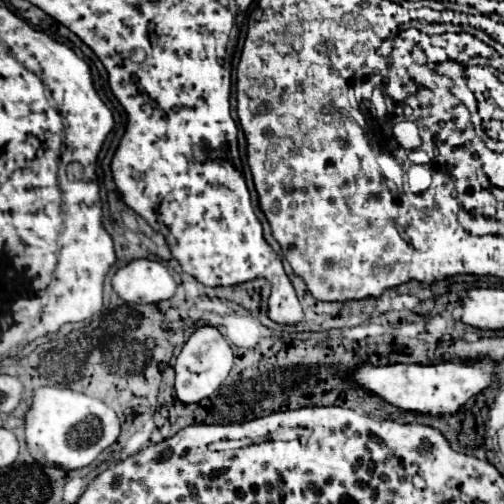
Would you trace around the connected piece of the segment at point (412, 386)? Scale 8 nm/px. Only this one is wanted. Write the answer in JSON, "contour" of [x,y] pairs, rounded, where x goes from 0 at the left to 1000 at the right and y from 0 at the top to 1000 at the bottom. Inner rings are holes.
{"contour":[[[974,712],[931,720],[915,716],[875,724],[772,724],[772,728],[740,728],[736,720],[724,720],[700,740],[700,752],[720,772],[752,784],[756,792],[800,815],[827,815],[843,823],[907,819],[911,808],[931,788],[966,772],[978,748],[982,748],[982,716]]]}

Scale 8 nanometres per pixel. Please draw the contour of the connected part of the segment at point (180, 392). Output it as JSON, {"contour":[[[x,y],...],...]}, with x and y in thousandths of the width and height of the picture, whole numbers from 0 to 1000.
{"contour":[[[399,649],[391,653],[375,677],[363,685],[363,696],[355,700],[347,716],[347,776],[351,788],[363,800],[391,800],[419,780],[435,772],[435,764],[446,756],[462,724],[462,700],[442,665],[427,649]]]}

